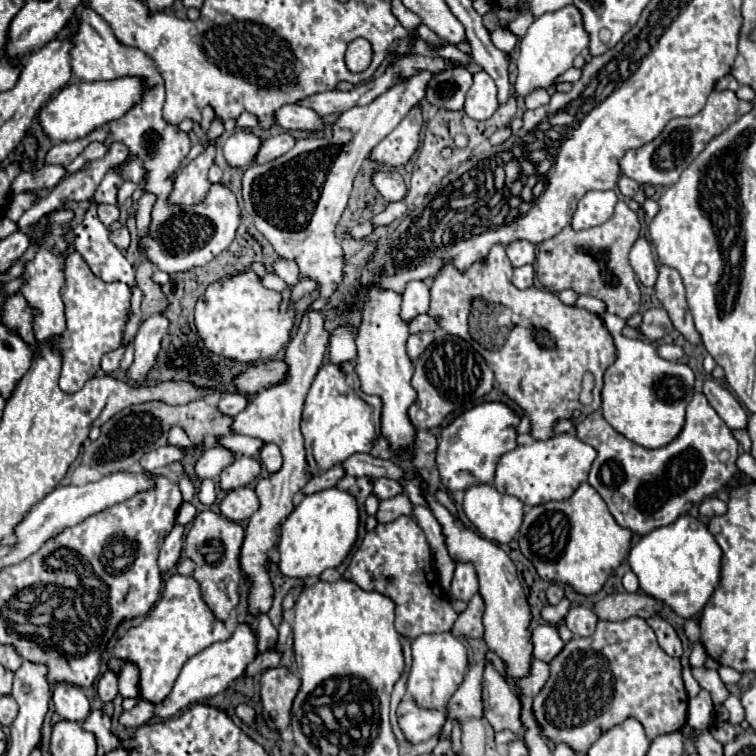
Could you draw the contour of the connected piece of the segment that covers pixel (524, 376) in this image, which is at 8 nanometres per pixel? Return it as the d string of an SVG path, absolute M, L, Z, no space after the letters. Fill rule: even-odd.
M500 244L490 250L486 262L476 262L466 274L446 264L432 282L428 314L440 318L440 328L460 336L484 356L498 388L530 418L534 440L552 438L558 420L570 420L572 412L582 406L580 390L586 372L594 374L594 390L592 404L582 406L582 414L600 410L602 376L616 360L616 348L604 322L584 308L564 306L554 292L534 286L518 290L512 284L512 264ZM502 312L508 312L508 324L500 320Z

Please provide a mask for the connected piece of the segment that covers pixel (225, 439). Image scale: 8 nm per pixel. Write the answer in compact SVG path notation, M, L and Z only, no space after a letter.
M230 434L230 436L218 436L218 444L230 450L234 456L244 454L244 456L258 456L260 448L264 446L262 440L256 440L252 436L240 436L240 434Z

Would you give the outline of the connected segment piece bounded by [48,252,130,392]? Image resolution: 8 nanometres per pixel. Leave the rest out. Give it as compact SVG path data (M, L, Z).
M78 252L68 254L64 278L66 282L60 294L66 304L66 330L60 336L50 338L48 344L62 354L62 374L58 382L60 390L78 392L92 376L100 372L102 356L122 344L122 334L130 312L130 288L120 282L108 284L100 280Z

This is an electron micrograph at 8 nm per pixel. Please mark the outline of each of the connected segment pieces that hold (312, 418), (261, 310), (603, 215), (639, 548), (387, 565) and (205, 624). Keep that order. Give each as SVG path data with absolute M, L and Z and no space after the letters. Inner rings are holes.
M332 362L324 364L312 382L302 414L302 434L306 440L306 460L310 472L324 472L342 464L356 452L370 452L380 436L380 410L382 400L360 390L360 380L350 362L342 366Z
M252 268L212 282L196 302L194 322L206 348L214 354L236 362L258 362L276 356L288 346L296 310L282 310L282 294L262 286L262 280Z
M614 190L588 192L586 196L580 198L570 226L574 230L584 230L584 228L604 224L612 216L616 202L618 202L618 198L616 198Z
M682 515L670 526L656 528L642 536L630 550L628 564L640 580L640 588L670 606L682 618L694 618L720 584L722 550L699 519Z
M400 516L394 522L378 524L372 532L366 532L344 578L358 584L362 590L374 590L388 596L396 604L396 632L410 640L420 634L448 632L458 618L448 596L442 592L426 536L410 516Z
M172 574L160 600L140 626L130 628L114 646L114 656L134 662L140 668L140 696L152 704L162 702L174 688L176 676L188 658L196 656L214 642L228 640L230 632L224 622L216 620L202 600L198 582L192 576Z

